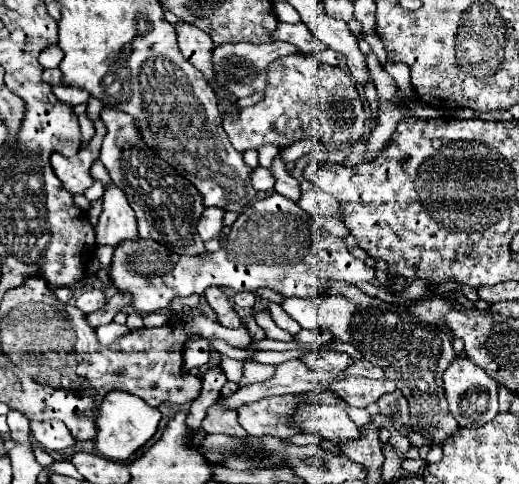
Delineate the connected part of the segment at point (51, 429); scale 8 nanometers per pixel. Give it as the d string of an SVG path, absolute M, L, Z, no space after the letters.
M32 421L30 423L32 437L40 443L46 451L66 451L76 445L76 439L68 431L68 427L62 421Z

